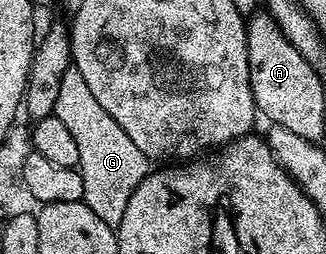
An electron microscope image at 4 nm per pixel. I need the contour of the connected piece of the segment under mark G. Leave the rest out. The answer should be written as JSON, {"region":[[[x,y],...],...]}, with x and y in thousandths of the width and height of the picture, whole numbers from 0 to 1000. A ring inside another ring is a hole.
{"region":[[[215,260],[206,291],[193,291],[193,327],[181,339],[181,386],[169,386],[169,453],[181,480],[199,484],[206,512],[230,543],[242,575],[242,638],[236,661],[255,701],[255,791],[316,866],[353,890],[377,858],[377,827],[390,827],[390,795],[402,764],[439,717],[439,701],[463,673],[463,630],[390,543],[390,524],[316,417],[279,370],[267,319],[242,276]]]}

